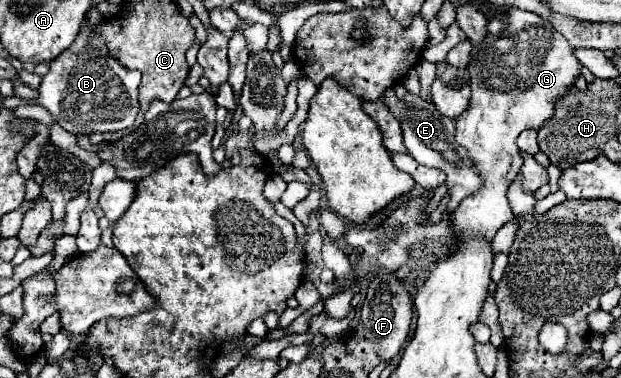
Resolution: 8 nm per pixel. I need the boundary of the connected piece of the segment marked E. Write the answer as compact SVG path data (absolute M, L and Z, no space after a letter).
M385 90L381 94L381 100L387 102L387 108L393 114L397 114L399 124L403 128L403 142L407 146L407 152L419 164L443 170L447 174L447 194L449 194L447 212L453 212L457 208L457 204L467 194L473 194L483 184L481 178L479 178L479 174L471 168L471 160L469 158L459 160L459 144L453 140L453 130L455 130L453 120L449 120L447 116L439 114L433 104L425 102L421 96L411 94L411 92L407 92L403 98L397 98L395 90Z

